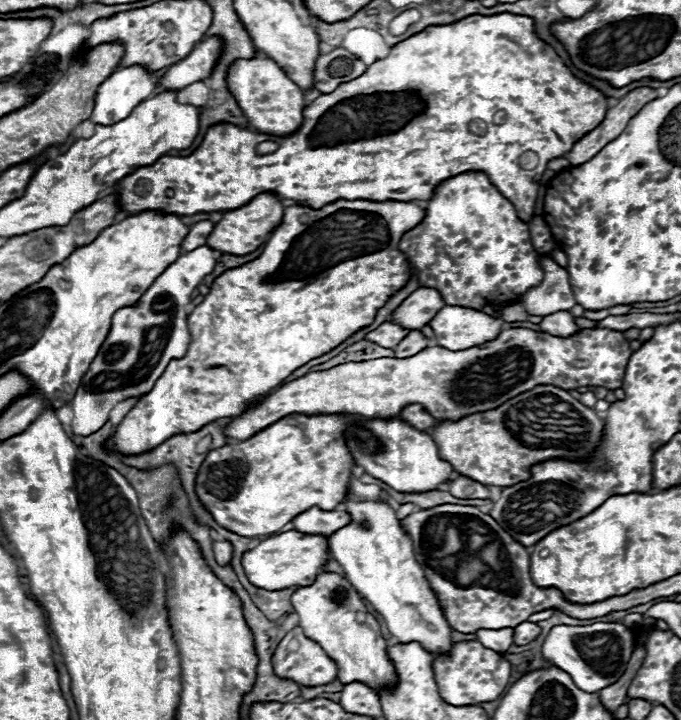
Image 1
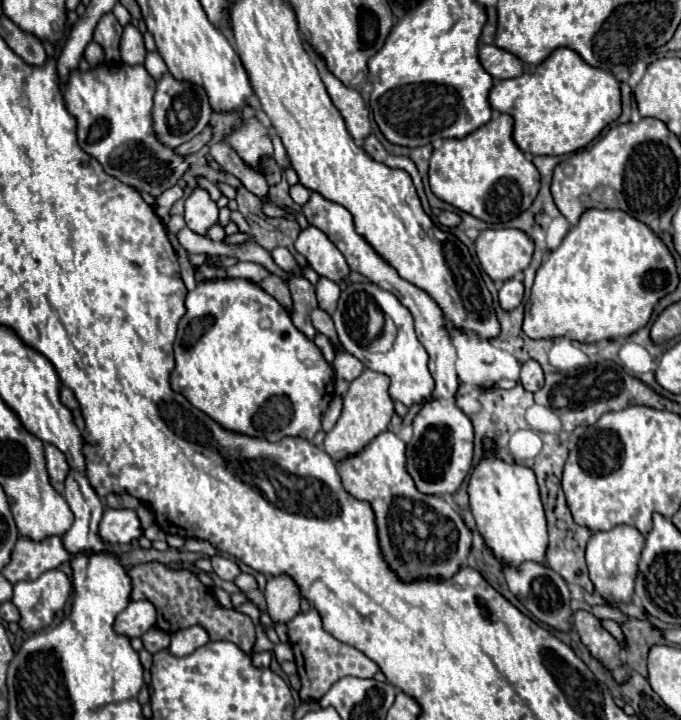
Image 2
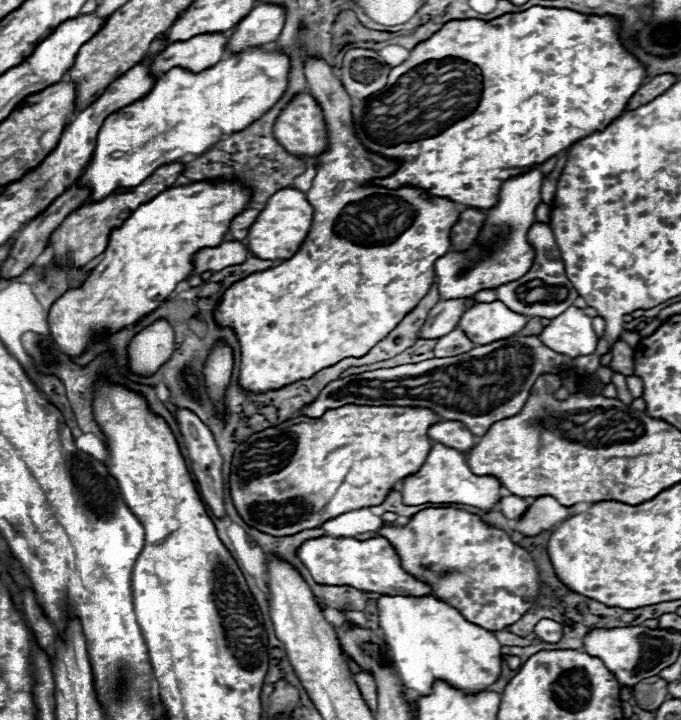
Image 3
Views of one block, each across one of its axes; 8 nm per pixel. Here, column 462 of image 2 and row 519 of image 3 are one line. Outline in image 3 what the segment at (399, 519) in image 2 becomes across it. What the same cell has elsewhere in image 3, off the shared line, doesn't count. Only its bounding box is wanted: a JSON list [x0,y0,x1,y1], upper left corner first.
[518,496,574,536]

